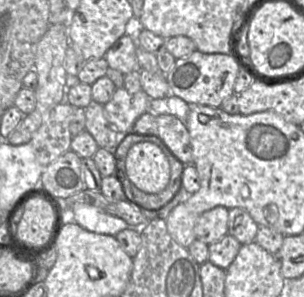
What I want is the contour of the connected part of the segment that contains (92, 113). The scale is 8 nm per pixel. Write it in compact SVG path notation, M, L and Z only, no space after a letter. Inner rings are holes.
M91 102L85 108L85 116L85 130L95 139L99 148L106 150L114 150L117 148L121 134L106 119L104 105Z

